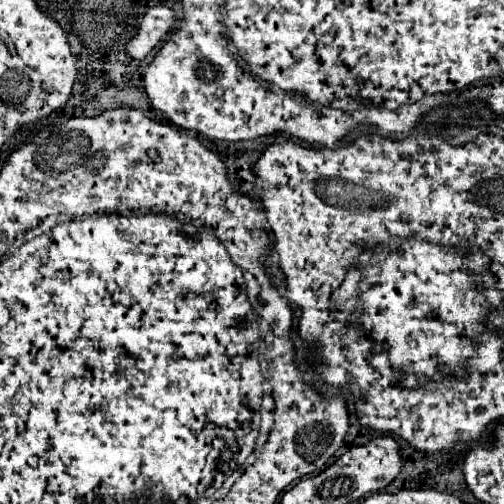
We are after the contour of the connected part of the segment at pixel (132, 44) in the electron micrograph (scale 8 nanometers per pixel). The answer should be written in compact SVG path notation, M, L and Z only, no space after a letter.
M154 6L142 18L138 34L128 40L126 54L132 60L144 60L174 28L174 14L166 6Z

